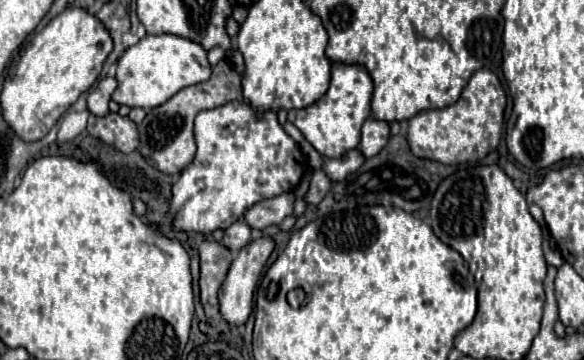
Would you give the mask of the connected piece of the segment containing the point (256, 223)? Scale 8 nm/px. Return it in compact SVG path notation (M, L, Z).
M282 193L278 197L258 201L258 205L252 205L244 219L250 225L250 229L266 229L270 225L282 223L284 217L292 215L294 209L294 193Z

